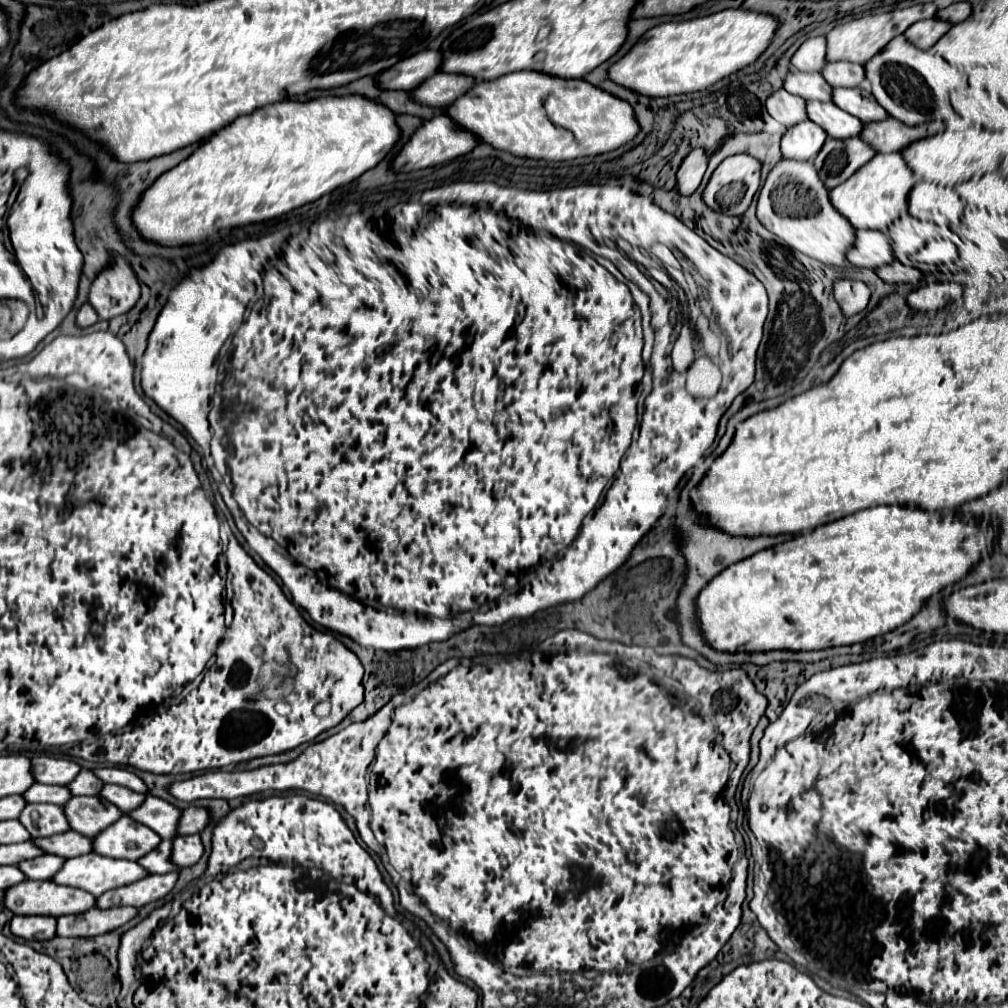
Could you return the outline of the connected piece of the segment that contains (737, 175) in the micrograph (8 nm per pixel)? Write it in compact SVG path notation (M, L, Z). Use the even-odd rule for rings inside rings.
M735 154L735 156L725 158L717 166L717 170L713 172L713 176L711 176L711 180L709 180L709 184L707 184L705 192L703 192L703 200L713 210L723 210L729 216L741 216L749 208L749 204L751 204L755 192L759 190L759 186L761 186L761 162L757 158L753 158L753 156L749 156L749 154ZM737 180L747 184L747 194L745 194L745 198L737 206L723 208L715 200L715 194L725 184L737 182Z

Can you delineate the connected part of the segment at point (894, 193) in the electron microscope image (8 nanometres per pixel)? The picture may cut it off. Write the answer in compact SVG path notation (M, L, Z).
M877 154L861 170L857 170L849 182L839 184L829 192L833 206L853 222L855 228L873 228L885 232L891 222L901 218L905 212L905 202L909 200L909 190L915 184L915 174L909 170L901 154Z

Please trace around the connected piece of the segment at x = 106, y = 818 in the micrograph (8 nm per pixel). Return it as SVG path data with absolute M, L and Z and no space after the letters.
M75 796L65 804L65 814L71 830L91 838L123 816L117 806L105 802L101 796Z

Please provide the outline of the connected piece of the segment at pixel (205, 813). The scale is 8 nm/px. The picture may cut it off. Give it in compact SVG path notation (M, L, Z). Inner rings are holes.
M189 806L183 810L181 816L181 824L179 824L179 834L199 834L211 820L211 812L207 808L197 808L197 806Z

